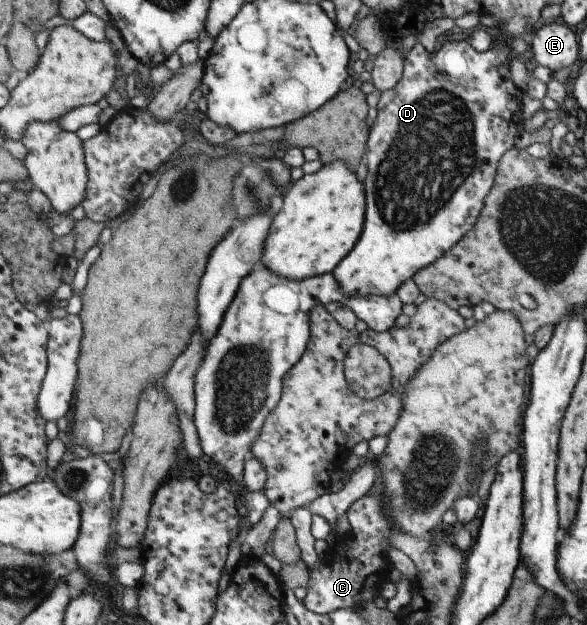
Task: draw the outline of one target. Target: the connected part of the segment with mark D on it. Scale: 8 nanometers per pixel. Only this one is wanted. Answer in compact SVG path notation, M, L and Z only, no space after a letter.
M497 31L495 37L493 45L485 52L475 51L468 41L446 42L444 38L437 38L435 43L439 44L439 47L433 57L430 55L431 51L429 49L416 42L403 59L402 75L397 84L389 90L380 92L380 99L376 105L377 114L373 127L369 131L369 156L365 156L365 208L369 208L369 212L364 212L365 232L361 232L360 242L356 244L356 247L338 264L335 272L333 272L345 293L353 296L392 295L401 283L407 282L417 271L435 262L466 232L469 232L469 229L473 228L474 222L479 216L483 199L492 187L497 163L501 155L513 147L515 137L522 132L524 121L521 109L519 109L523 93L515 87L509 73L509 62L511 62L511 54L508 49L509 38L501 31Z

